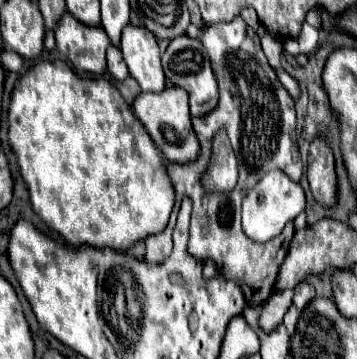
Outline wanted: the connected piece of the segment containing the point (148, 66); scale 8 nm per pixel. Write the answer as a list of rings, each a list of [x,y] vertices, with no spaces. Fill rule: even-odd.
[[[128,25],[122,31],[120,51],[124,55],[130,75],[138,81],[142,91],[164,91],[166,75],[160,63],[158,41],[148,29]]]

